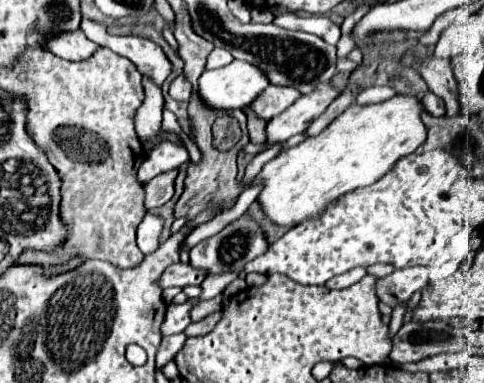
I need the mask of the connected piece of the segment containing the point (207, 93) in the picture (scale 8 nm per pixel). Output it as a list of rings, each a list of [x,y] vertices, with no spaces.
[[[232,60],[218,70],[206,70],[198,78],[198,94],[206,108],[230,112],[250,104],[270,82],[252,64]]]

